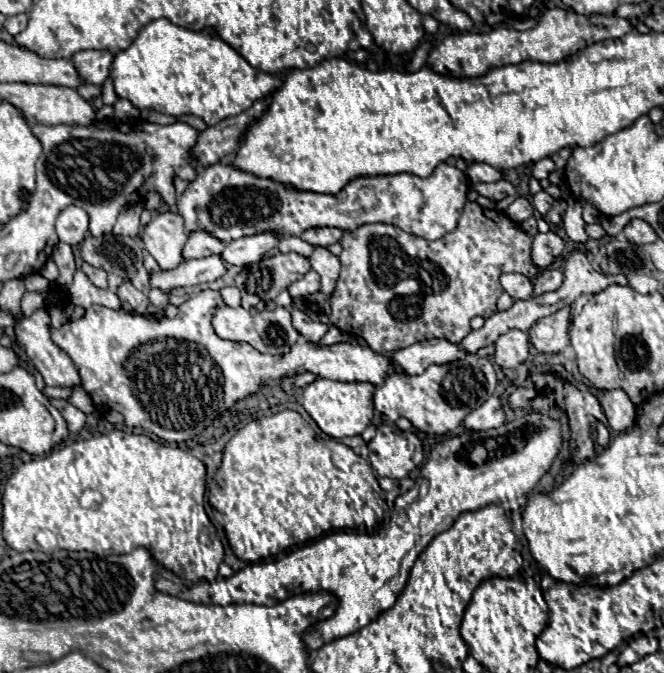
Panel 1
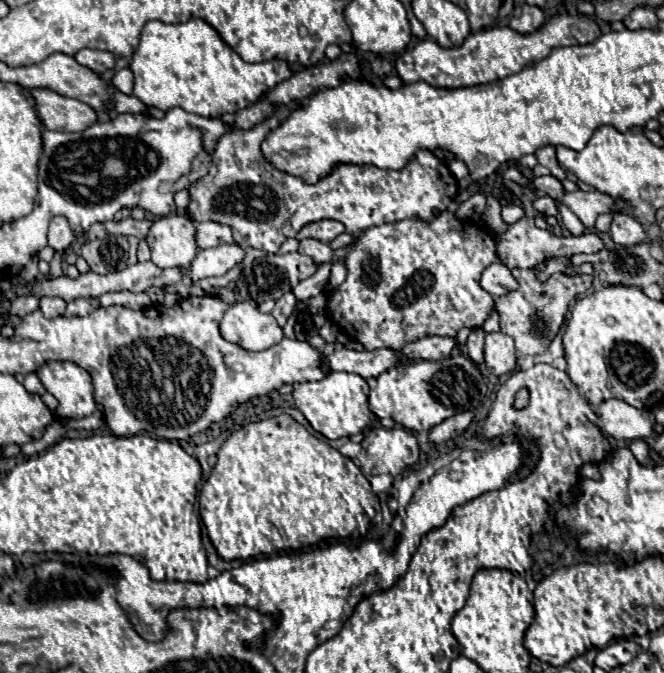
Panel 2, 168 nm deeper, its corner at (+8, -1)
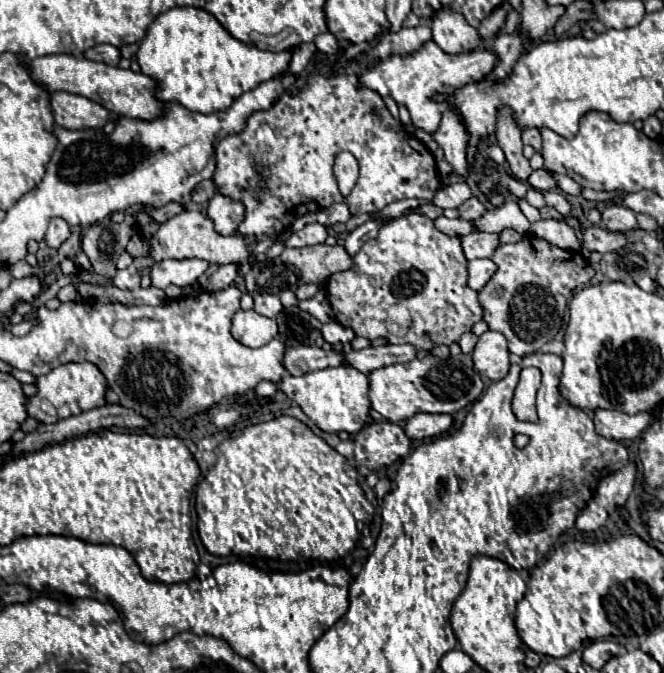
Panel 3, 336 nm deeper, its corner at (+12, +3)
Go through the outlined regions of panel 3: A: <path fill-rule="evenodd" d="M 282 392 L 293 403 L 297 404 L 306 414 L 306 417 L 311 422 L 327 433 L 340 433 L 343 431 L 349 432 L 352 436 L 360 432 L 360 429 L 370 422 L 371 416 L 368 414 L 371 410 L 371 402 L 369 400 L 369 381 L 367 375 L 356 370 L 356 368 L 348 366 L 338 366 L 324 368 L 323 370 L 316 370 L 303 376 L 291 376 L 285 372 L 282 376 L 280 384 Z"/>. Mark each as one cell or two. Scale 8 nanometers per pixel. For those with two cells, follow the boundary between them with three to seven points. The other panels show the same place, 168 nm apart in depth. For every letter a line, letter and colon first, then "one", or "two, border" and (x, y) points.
A: one

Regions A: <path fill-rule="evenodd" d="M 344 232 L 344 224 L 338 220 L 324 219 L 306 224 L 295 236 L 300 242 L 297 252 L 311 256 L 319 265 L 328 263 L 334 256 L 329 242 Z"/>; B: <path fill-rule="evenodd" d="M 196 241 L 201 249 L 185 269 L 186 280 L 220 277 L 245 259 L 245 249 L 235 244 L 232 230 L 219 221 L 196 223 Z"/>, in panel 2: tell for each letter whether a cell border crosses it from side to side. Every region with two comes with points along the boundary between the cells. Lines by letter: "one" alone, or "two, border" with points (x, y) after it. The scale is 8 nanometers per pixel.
A: two, border (299, 241), (305, 237), (313, 237), (328, 243)
B: two, border (234, 243), (223, 243), (220, 246), (201, 249)

